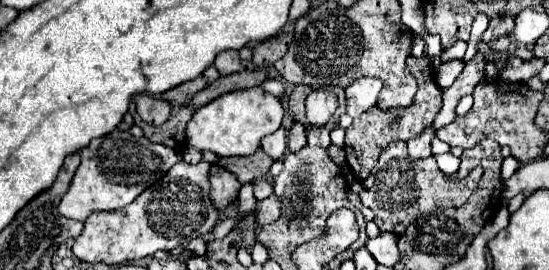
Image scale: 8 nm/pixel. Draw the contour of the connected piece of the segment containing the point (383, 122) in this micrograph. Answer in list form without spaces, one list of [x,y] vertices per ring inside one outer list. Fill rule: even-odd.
[[[408,57],[408,69],[418,81],[418,93],[414,97],[414,103],[408,109],[384,111],[380,107],[372,107],[364,115],[354,119],[354,123],[346,129],[346,145],[344,145],[346,161],[354,169],[354,175],[358,179],[366,179],[370,175],[370,171],[376,167],[378,157],[384,147],[388,147],[392,141],[410,141],[410,139],[418,137],[426,127],[432,125],[436,113],[442,109],[442,89],[436,85],[432,71],[422,69],[429,68],[428,64],[427,58]],[[396,115],[400,115],[398,121],[394,121]]]

